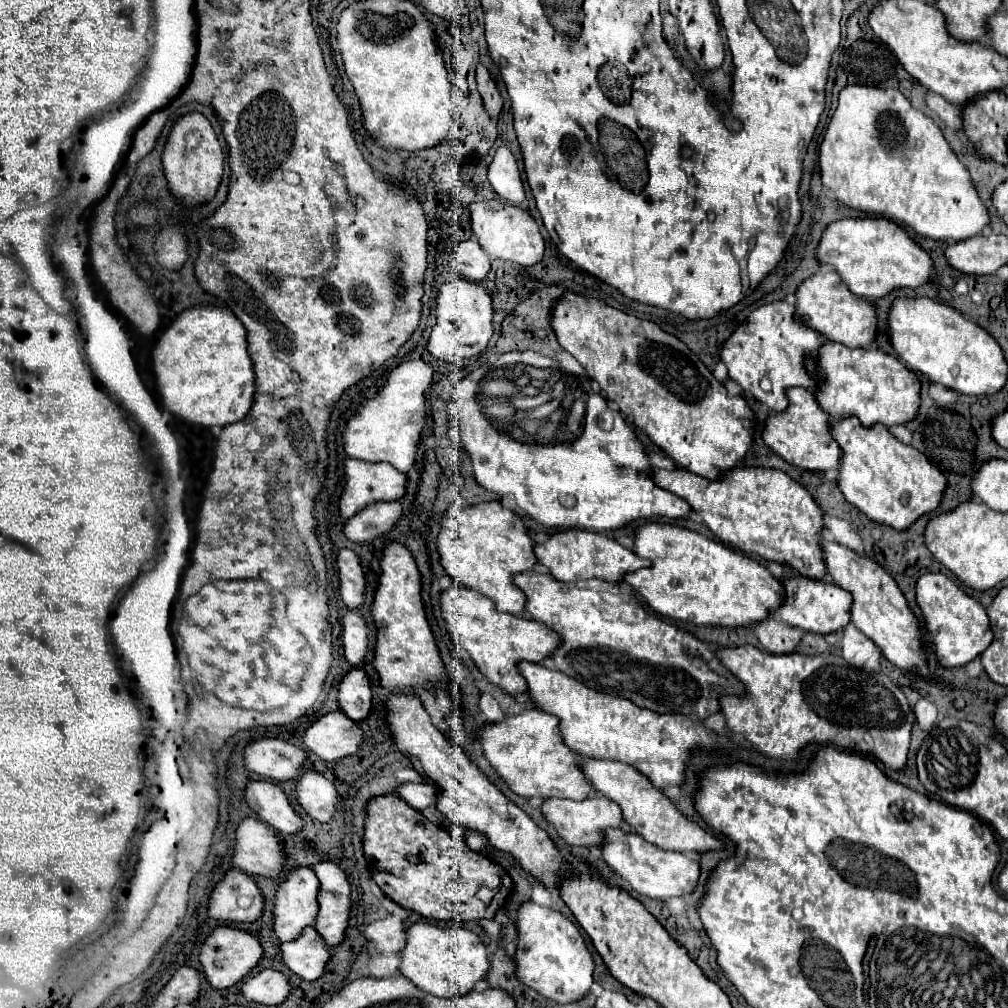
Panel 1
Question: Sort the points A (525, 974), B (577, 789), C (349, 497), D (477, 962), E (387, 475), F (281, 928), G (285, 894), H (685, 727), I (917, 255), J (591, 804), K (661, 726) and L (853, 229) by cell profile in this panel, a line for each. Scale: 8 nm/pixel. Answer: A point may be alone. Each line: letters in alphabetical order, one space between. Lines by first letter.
A
B
C E
D
F G
H K
I L
J

